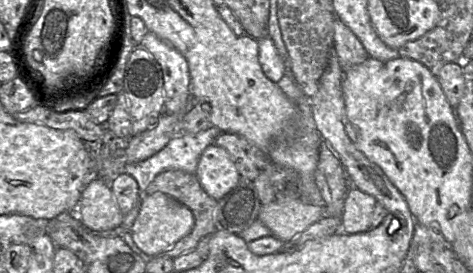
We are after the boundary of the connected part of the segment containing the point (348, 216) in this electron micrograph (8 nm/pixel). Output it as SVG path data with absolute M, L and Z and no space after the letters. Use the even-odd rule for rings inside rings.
M351 187L342 212L342 232L358 234L370 229L370 222L377 200L356 187Z

